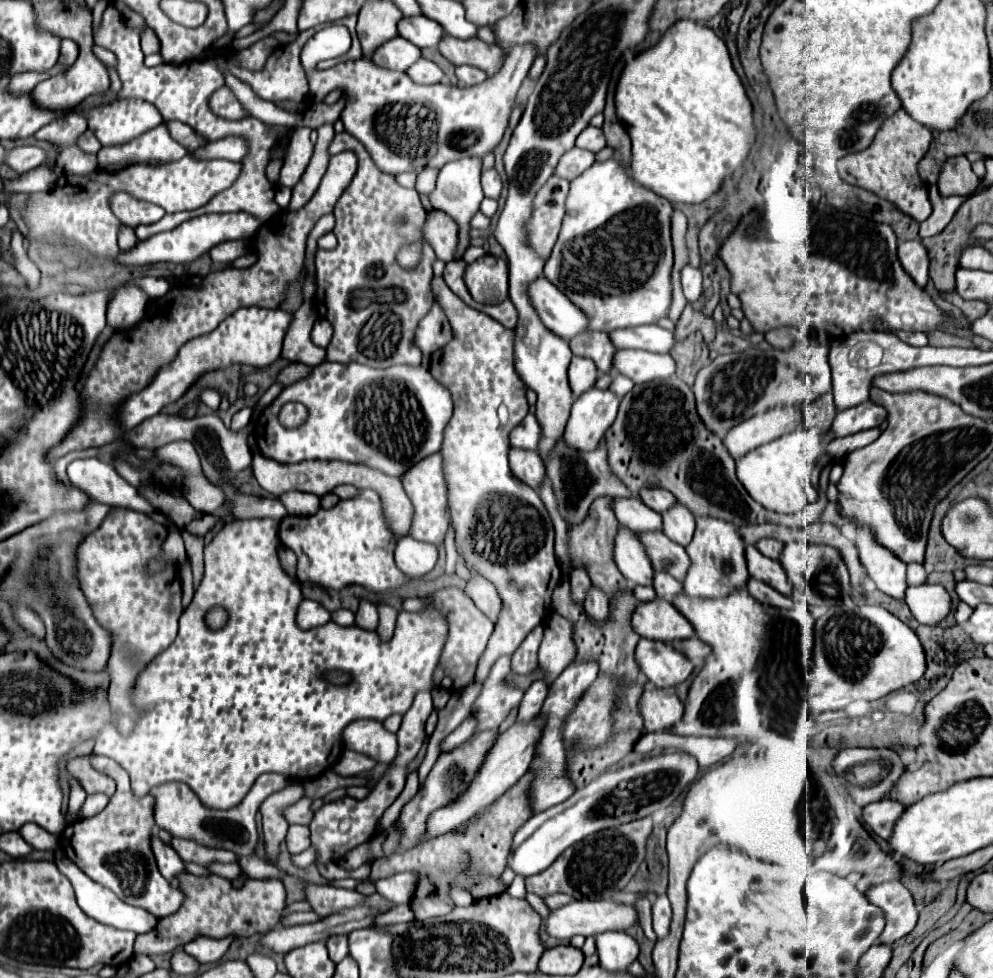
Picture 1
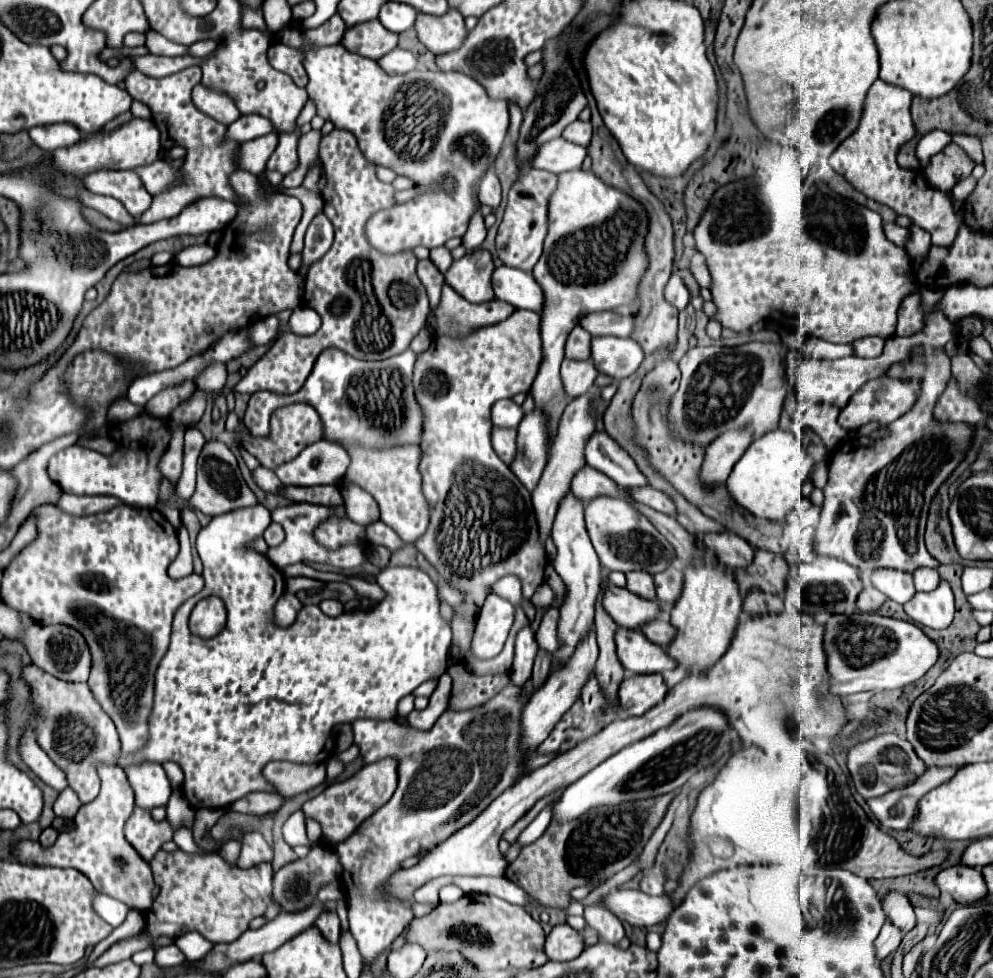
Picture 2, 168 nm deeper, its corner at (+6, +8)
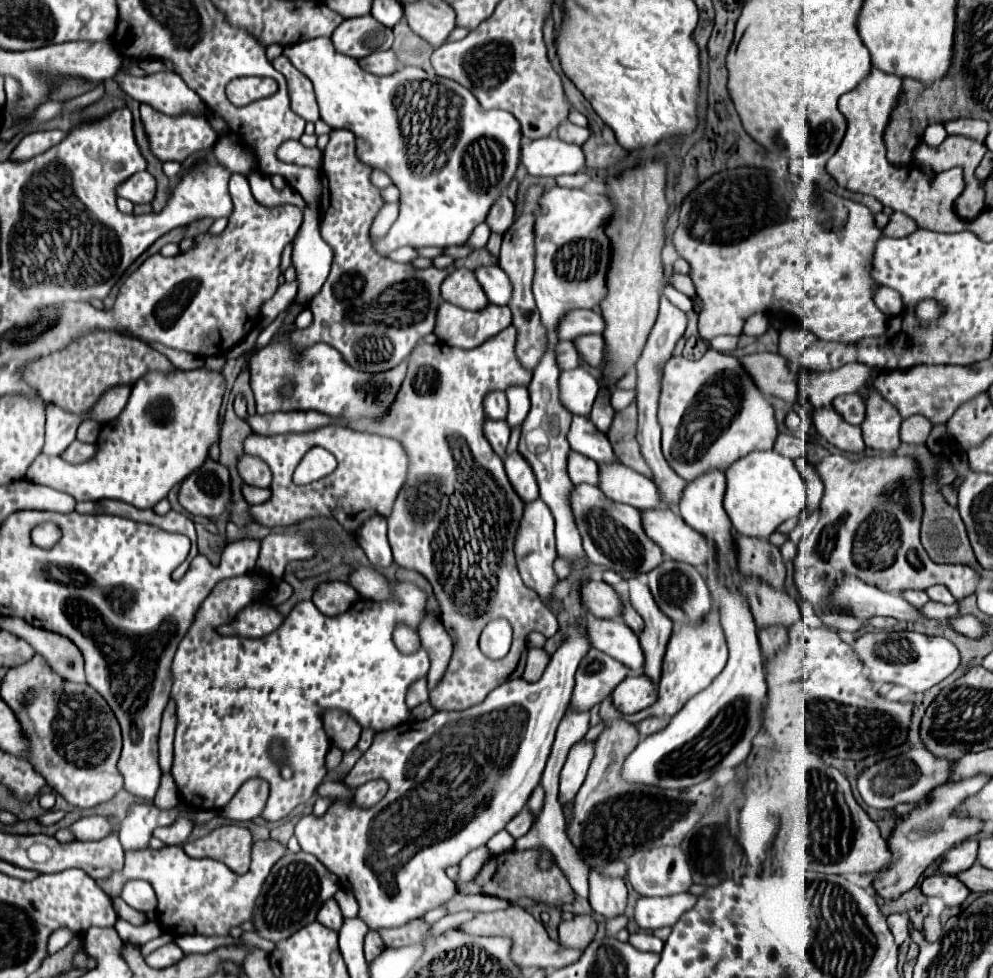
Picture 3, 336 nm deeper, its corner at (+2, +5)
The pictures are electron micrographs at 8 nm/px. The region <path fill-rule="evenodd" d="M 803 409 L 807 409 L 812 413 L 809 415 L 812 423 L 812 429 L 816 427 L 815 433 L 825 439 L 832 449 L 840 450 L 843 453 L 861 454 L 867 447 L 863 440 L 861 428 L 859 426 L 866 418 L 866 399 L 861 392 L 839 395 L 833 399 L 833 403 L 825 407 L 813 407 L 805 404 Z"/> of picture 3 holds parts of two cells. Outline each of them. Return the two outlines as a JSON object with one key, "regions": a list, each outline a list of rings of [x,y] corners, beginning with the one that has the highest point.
{"regions":[[[[861,392],[839,395],[833,405],[850,425],[860,426],[866,418],[866,399]]],[[[833,403],[825,407],[813,407],[805,404],[803,409],[812,413],[809,415],[812,429],[816,427],[815,433],[825,439],[832,449],[840,450],[843,453],[861,454],[867,447],[863,440],[861,428],[850,425],[842,418]]]]}

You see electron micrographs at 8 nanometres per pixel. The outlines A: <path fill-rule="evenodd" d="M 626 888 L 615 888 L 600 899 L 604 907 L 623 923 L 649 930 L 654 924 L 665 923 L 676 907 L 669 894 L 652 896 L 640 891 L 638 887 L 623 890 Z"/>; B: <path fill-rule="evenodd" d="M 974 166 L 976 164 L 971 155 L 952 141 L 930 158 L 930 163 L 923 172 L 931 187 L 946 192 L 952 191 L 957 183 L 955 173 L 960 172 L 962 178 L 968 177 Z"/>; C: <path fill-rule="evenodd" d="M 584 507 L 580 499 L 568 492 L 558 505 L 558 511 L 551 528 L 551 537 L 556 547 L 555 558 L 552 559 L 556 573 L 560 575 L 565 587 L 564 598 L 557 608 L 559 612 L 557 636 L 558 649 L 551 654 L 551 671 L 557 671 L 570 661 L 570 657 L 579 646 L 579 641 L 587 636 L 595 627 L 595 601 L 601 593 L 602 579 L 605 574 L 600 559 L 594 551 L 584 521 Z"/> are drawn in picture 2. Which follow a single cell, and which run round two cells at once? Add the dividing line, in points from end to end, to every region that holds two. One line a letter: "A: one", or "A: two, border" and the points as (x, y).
A: one
B: one
C: one

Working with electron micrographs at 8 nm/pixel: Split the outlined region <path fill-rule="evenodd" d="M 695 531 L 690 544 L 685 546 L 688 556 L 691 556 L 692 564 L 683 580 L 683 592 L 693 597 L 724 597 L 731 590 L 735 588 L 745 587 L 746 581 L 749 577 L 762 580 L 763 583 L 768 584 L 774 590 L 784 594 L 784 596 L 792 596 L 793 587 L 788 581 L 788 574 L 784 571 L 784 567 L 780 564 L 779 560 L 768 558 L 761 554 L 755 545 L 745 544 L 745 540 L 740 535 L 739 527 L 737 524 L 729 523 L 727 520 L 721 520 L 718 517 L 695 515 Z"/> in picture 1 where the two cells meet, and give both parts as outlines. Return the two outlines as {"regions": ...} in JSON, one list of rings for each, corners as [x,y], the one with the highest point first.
{"regions":[[[[695,515],[695,531],[690,544],[685,546],[692,564],[683,580],[683,592],[693,597],[724,597],[735,588],[745,587],[749,580],[745,540],[737,524],[718,517]]],[[[747,545],[745,554],[750,577],[762,580],[763,583],[768,584],[784,596],[792,596],[792,584],[788,582],[788,574],[784,571],[784,567],[779,560],[764,556],[755,545]]]]}

